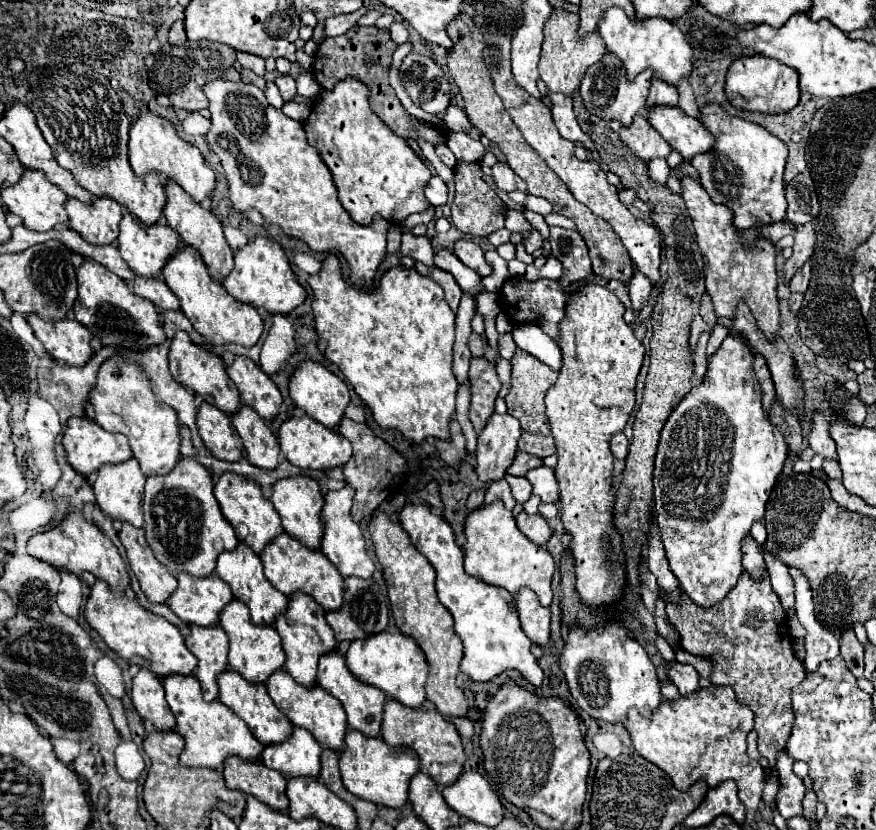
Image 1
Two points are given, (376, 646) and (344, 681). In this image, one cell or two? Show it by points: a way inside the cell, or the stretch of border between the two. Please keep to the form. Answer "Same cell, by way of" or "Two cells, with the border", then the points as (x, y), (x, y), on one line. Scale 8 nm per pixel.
Two cells, with the border (345, 656), (348, 670), (362, 682), (382, 690), (386, 694), (387, 699)

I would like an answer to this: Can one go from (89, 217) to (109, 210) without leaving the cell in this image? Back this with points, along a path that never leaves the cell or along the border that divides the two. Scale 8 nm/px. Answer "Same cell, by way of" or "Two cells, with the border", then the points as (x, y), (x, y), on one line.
Same cell, by way of (100, 220)

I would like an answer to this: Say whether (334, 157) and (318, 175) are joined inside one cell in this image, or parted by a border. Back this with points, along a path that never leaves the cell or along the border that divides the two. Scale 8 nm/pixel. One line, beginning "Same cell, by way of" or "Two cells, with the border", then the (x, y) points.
Two cells, with the border (304, 132), (306, 133), (308, 144), (313, 146), (315, 151), (318, 151), (322, 162), (330, 171), (338, 191), (338, 200), (344, 206)

